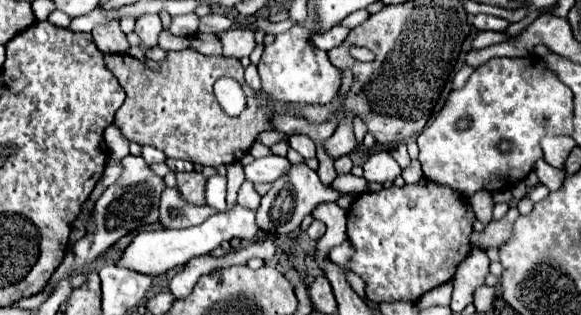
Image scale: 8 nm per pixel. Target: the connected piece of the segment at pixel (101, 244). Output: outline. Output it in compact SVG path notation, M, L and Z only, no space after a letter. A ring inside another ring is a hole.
M126 155L122 159L124 163L124 173L118 177L114 185L110 185L102 197L96 201L96 233L90 237L82 237L78 243L74 243L72 253L74 253L74 265L72 273L82 271L86 265L90 265L102 251L106 251L112 243L116 243L120 237L130 233L132 229L146 227L158 221L158 205L160 205L160 195L166 189L166 183L162 177L158 177L150 165L142 157Z

